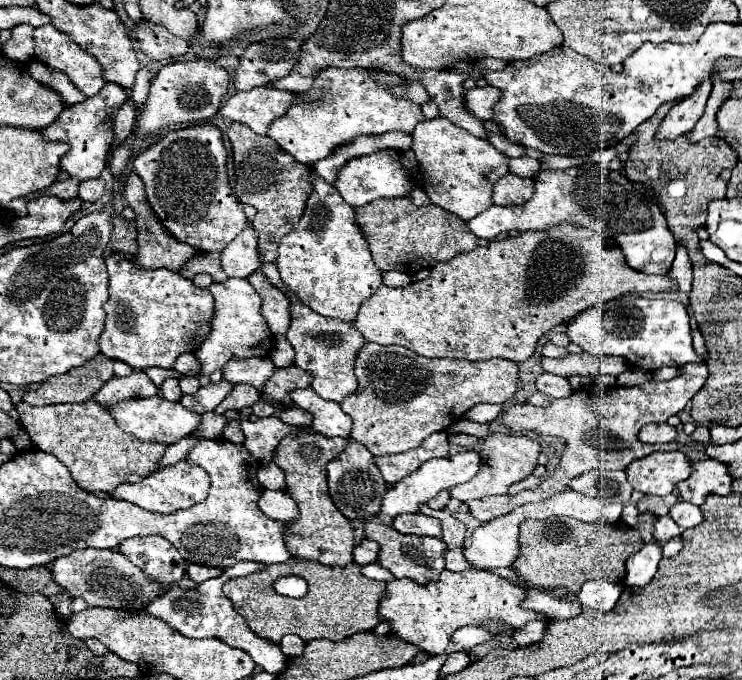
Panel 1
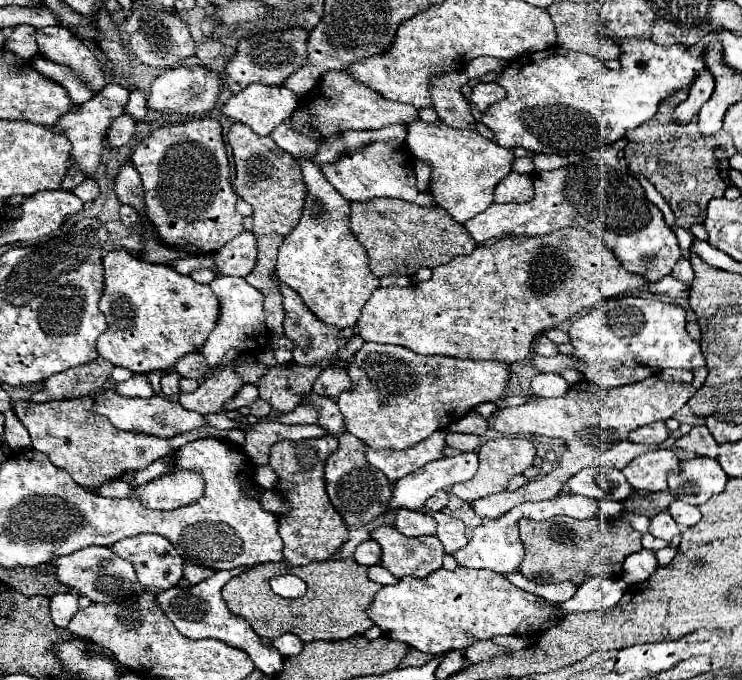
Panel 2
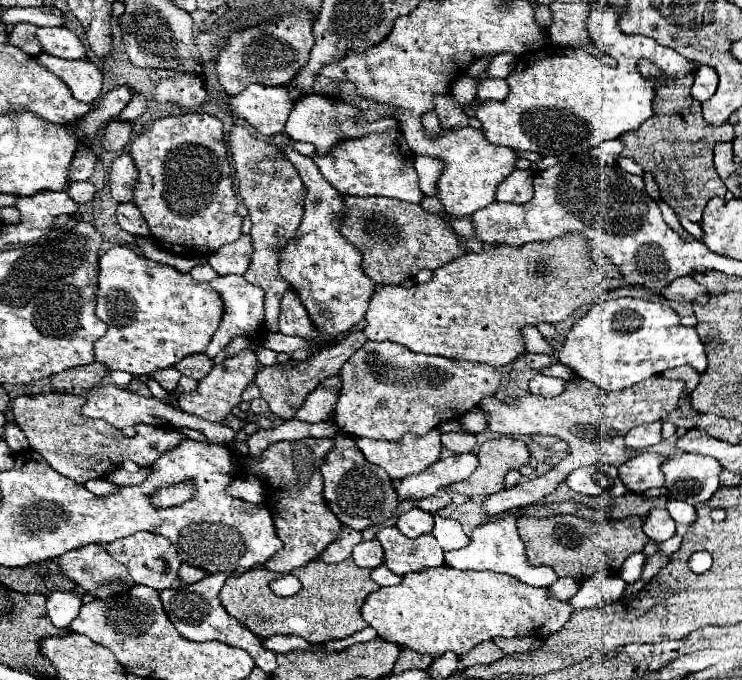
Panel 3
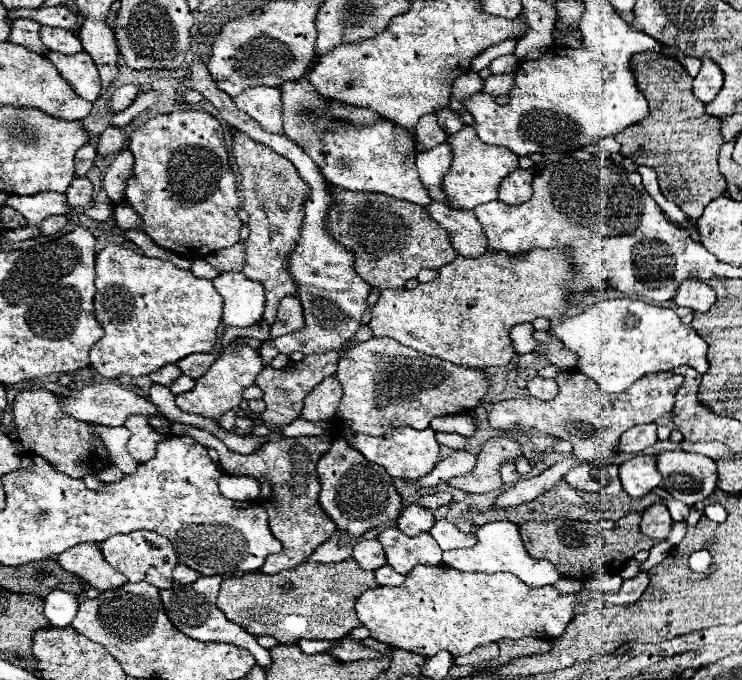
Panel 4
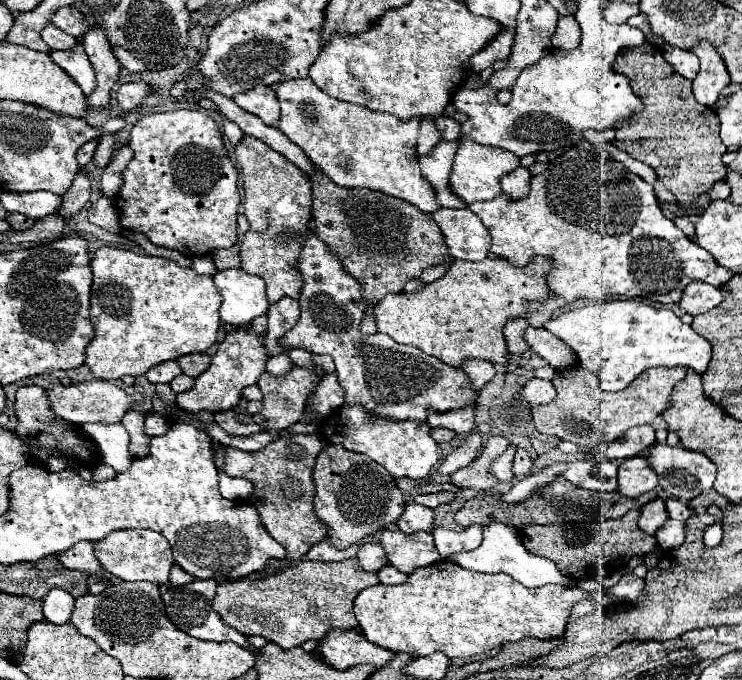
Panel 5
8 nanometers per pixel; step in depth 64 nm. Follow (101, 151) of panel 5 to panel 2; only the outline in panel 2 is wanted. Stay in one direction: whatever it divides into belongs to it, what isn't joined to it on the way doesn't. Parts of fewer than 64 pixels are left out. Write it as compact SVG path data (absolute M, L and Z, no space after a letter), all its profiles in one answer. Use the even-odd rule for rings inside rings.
M126 112L120 114L120 116L110 124L106 142L108 142L110 146L124 146L124 144L132 138L134 126L136 126L136 122L134 122L134 118L132 118L130 114L126 114Z

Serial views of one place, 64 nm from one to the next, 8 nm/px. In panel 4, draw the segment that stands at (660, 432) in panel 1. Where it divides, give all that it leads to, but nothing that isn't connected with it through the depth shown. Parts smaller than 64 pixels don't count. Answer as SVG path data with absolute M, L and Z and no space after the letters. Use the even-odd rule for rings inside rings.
M654 422L644 424L644 426L634 426L632 430L626 430L624 436L620 438L618 452L628 452L628 454L644 452L644 448L656 444L656 440L658 440L656 430L658 430L658 426Z

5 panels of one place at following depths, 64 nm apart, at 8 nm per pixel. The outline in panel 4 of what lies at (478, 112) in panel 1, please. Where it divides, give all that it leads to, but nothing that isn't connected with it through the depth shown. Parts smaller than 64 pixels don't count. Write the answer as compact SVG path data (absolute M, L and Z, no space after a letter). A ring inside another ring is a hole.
M498 74L498 76L490 76L484 80L484 88L482 92L484 94L490 94L494 98L498 96L506 96L510 90L512 90L512 80L514 80L514 74Z

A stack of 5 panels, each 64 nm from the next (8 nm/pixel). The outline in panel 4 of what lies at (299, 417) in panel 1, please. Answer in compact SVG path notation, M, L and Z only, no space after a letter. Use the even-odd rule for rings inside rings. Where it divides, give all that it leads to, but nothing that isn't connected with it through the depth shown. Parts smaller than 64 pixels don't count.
M334 376L324 378L304 400L302 408L302 418L310 422L320 422L320 420L332 420L336 414L336 408L340 404L342 392L340 384Z

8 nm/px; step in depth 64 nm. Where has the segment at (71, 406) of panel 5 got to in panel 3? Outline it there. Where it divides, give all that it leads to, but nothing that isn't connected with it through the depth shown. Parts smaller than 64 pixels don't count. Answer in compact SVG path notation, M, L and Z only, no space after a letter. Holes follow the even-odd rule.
M116 384L110 386L98 386L86 392L88 402L82 408L82 414L88 418L102 418L108 424L112 424L114 428L128 428L128 426L138 426L138 424L146 424L152 428L160 428L160 430L180 430L180 428L192 428L202 432L208 440L216 442L216 444L232 444L234 442L234 430L230 426L222 426L222 424L212 424L196 414L188 414L184 410L180 410L178 406L172 406L168 402L156 400L156 398L144 398L138 394L132 394Z

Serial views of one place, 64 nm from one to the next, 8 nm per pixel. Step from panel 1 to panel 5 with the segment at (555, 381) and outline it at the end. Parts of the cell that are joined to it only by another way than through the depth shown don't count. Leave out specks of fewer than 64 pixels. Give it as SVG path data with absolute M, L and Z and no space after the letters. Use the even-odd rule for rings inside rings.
M532 378L520 392L520 400L516 400L514 404L520 408L530 408L536 404L548 404L552 402L556 396L556 388L550 380L540 380L540 378Z

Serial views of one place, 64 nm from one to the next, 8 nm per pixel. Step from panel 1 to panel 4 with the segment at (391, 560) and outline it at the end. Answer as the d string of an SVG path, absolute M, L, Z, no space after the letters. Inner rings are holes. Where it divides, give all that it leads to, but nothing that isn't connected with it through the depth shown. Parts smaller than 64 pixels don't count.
M386 528L380 532L378 540L384 546L388 566L398 574L408 574L418 564L442 564L442 550L428 532L408 538L398 528Z

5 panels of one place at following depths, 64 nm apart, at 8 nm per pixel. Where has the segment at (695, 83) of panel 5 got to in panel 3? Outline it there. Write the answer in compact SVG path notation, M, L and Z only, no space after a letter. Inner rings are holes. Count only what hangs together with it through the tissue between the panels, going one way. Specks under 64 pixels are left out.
M700 66L698 72L694 74L694 86L692 86L692 98L696 102L706 102L714 96L718 86L718 76L712 68Z

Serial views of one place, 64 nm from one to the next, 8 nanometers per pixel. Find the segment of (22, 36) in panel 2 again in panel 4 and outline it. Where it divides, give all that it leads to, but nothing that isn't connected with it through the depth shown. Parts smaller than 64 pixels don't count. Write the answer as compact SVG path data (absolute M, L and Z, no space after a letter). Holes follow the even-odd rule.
M14 20L8 40L12 44L20 44L32 52L44 54L44 52L48 52L48 48L44 48L38 32L40 32L40 24L36 24L34 20Z

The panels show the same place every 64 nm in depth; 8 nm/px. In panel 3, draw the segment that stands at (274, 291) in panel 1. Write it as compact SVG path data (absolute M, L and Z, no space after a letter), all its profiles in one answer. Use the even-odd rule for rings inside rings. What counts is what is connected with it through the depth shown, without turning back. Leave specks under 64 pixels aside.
M232 126L228 144L232 150L234 166L236 166L236 182L238 182L238 196L250 210L252 220L252 264L244 278L250 284L260 286L266 292L266 328L270 332L278 332L278 316L280 316L280 300L284 292L290 288L286 280L278 274L278 252L286 246L286 242L294 236L300 220L302 220L302 202L306 196L306 188L300 180L292 162L288 162L286 154L280 152L270 142L264 142L250 134L244 126Z

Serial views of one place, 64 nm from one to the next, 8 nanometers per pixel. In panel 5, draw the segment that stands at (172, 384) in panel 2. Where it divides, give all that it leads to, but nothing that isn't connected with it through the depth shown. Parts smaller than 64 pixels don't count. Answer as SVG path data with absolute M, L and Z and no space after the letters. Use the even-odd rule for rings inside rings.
M170 360L168 364L158 364L156 368L152 368L152 372L146 372L146 378L154 384L170 384L180 374L182 374L182 370L180 370L178 362Z

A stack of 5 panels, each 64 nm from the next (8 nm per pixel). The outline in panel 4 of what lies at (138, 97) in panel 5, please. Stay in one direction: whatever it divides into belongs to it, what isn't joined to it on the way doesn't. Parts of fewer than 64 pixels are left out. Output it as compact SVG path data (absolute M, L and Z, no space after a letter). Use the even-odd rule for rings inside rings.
M132 84L118 88L118 90L112 94L112 98L110 98L110 110L112 110L112 112L120 112L120 110L128 108L128 106L132 104L132 100L138 96L138 92L140 92L138 86L132 86Z

